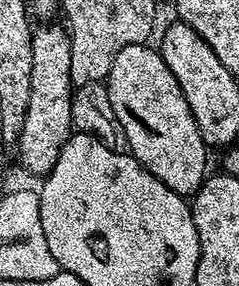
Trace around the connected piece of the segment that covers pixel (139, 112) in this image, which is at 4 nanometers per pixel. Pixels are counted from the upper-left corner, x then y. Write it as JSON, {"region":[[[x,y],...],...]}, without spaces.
{"region":[[[150,44],[130,45],[125,51],[117,54],[113,59],[113,67],[109,67],[109,75],[105,82],[109,91],[109,100],[113,102],[113,112],[121,127],[125,131],[127,149],[132,157],[136,157],[150,173],[157,175],[169,191],[173,191],[178,197],[187,199],[195,194],[202,187],[205,178],[208,176],[207,153],[209,146],[203,142],[201,131],[189,111],[189,103],[185,103],[185,95],[169,67],[165,63],[163,54],[158,48]]]}

